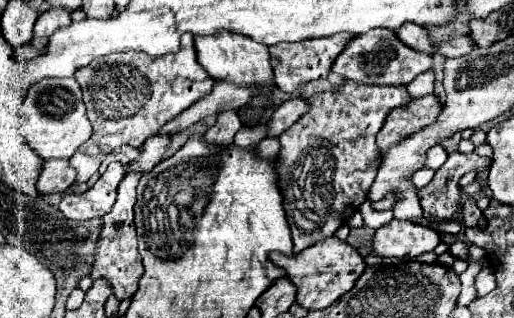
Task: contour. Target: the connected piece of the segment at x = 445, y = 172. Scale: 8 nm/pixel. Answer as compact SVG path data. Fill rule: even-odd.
M452 152L442 168L436 170L432 182L418 190L422 210L438 220L450 220L456 214L462 198L458 180L469 171L478 173L489 170L491 163L491 159L481 157L475 152Z

